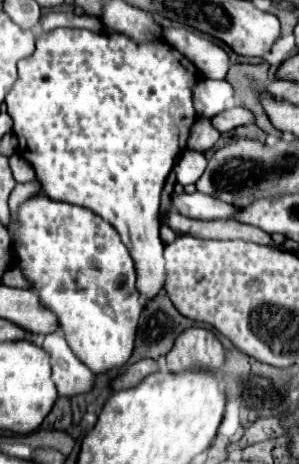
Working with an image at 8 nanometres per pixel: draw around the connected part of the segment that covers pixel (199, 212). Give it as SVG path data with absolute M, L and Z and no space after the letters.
M182 193L182 195L172 195L172 203L174 207L190 217L190 219L234 219L234 215L240 211L234 205L228 205L220 199L214 199L210 195L204 193Z

